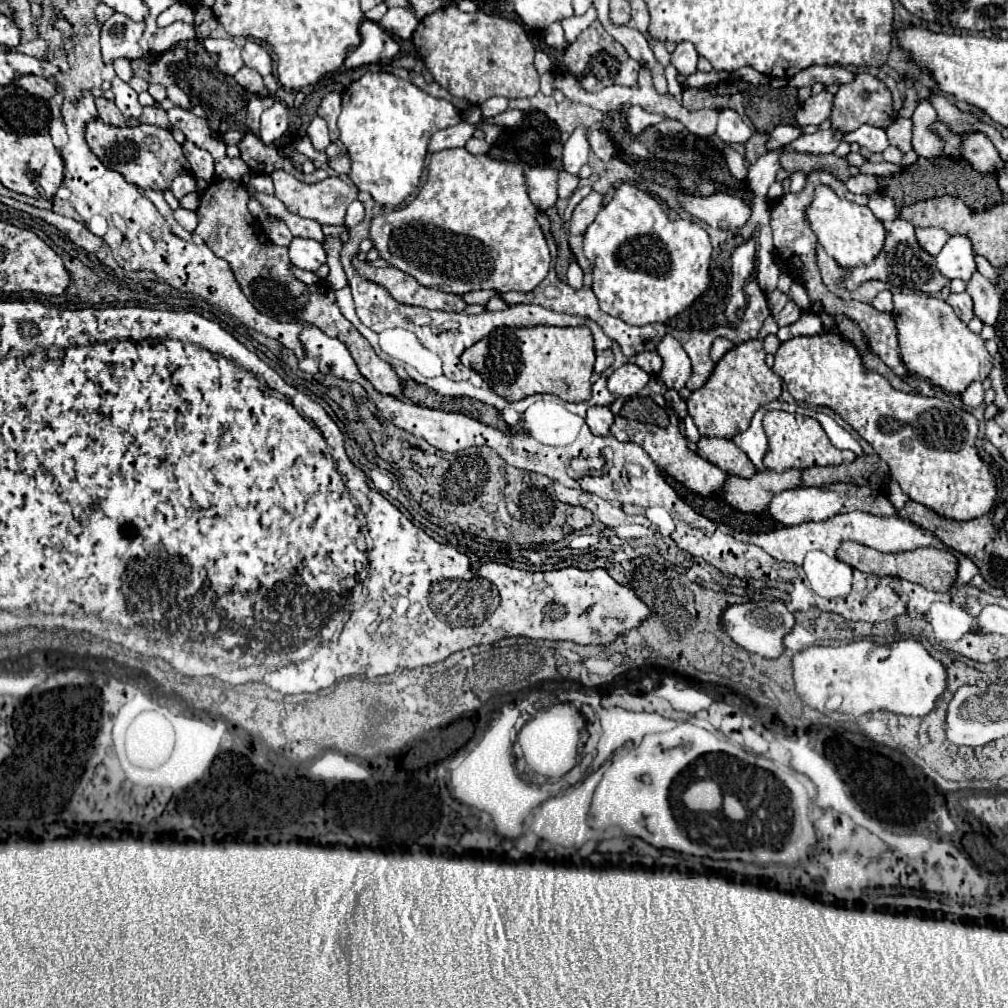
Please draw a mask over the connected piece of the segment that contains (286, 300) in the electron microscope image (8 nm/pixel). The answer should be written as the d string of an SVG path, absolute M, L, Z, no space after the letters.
M215 179L199 199L199 225L195 229L207 243L207 247L221 259L225 259L247 295L247 299L255 305L255 309L267 317L273 317L281 323L305 323L319 327L325 335L341 339L351 351L361 375L373 383L373 387L397 399L403 399L403 381L397 377L393 367L377 357L369 341L341 315L335 303L335 291L327 283L321 285L305 285L299 283L291 271L291 259L287 255L287 247L279 247L263 237L259 223L247 209L249 193L243 183L233 179Z

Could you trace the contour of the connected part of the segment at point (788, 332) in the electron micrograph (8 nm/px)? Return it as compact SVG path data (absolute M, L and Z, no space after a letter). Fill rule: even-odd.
M801 313L801 317L795 323L781 327L777 332L777 337L779 341L787 341L799 335L819 335L819 333L823 333L821 317L817 317L815 313Z

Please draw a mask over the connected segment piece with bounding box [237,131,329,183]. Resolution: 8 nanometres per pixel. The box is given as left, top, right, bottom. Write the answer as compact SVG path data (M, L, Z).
M249 131L243 135L243 139L237 143L237 147L241 151L239 157L249 165L251 173L259 171L263 175L269 175L277 169L283 169L303 183L317 183L317 181L323 181L325 177L329 177L327 171L323 171L323 169L315 169L311 175L301 173L299 169L293 167L293 163L287 157L283 157L279 153L279 149L275 145L263 145L263 141L255 133L249 133Z

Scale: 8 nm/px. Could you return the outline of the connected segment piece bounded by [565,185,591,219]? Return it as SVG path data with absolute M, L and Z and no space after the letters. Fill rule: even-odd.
M585 185L585 187L579 187L573 195L571 195L571 201L569 201L569 205L567 205L567 209L565 209L565 219L569 219L571 217L571 211L573 211L573 207L583 199L583 197L587 197L591 193L591 185Z

